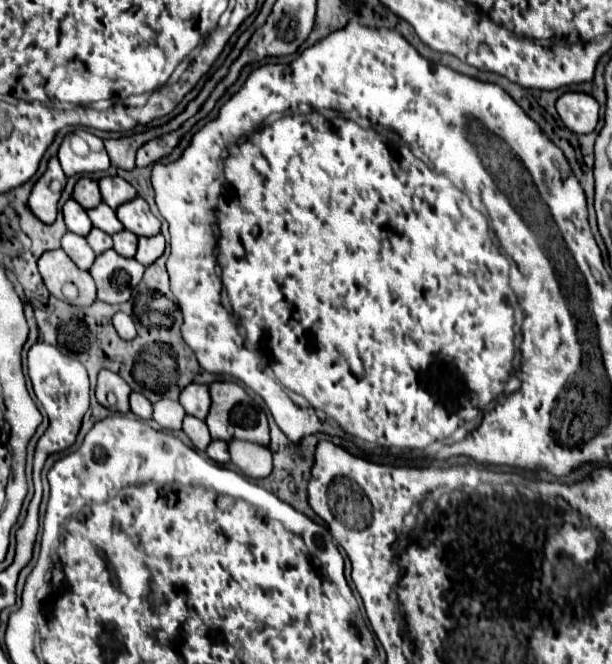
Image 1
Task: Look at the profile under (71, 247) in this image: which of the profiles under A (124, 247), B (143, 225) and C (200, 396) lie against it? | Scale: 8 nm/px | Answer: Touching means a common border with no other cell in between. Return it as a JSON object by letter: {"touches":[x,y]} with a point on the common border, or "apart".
{"A":"apart","B":"apart","C":"apart"}

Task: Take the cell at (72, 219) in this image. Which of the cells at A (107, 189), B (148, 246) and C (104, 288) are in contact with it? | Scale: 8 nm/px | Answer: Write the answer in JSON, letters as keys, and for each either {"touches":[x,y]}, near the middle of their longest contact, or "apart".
{"A":"apart","B":"apart","C":"apart"}

